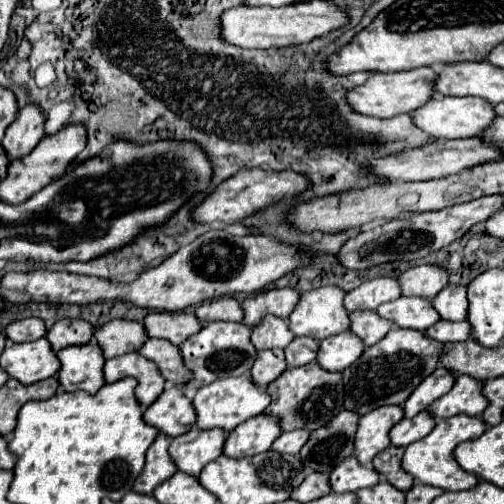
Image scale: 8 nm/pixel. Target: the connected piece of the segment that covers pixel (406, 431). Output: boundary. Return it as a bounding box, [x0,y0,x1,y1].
[389,411,435,447]

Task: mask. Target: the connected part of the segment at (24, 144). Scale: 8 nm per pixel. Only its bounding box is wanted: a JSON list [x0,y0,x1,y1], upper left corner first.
[1,105,43,161]

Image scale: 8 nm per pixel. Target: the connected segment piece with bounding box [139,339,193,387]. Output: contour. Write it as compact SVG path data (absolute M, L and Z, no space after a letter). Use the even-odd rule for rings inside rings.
M147 339L145 345L139 349L139 353L151 361L155 361L161 375L173 383L173 385L187 385L193 377L193 373L187 369L183 355L179 353L177 345L171 345L163 339Z

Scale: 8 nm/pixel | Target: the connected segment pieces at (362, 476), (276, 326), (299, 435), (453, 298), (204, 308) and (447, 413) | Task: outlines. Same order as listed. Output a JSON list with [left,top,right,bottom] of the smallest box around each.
[[331,457,379,493],[251,315,295,351],[273,429,311,453],[433,285,467,321],[195,297,243,323],[429,377,487,419]]

